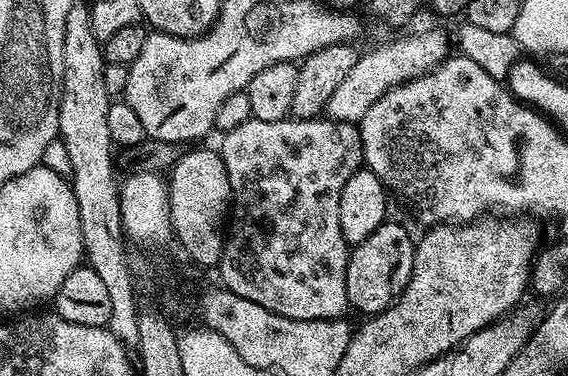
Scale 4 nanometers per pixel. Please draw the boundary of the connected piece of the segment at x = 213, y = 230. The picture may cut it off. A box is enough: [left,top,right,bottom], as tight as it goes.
[166,148,232,267]

